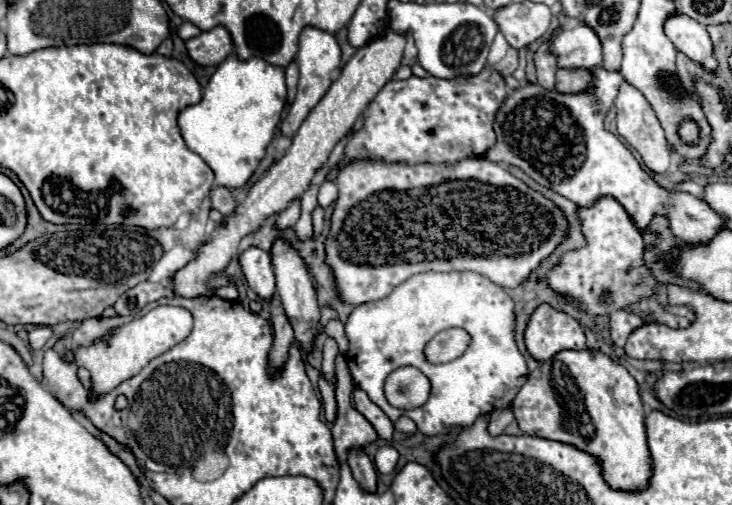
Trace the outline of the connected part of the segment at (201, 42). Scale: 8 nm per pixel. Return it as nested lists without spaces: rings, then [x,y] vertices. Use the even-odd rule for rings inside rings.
[[[214,27],[212,31],[204,31],[198,37],[186,41],[186,49],[192,61],[198,65],[216,67],[234,51],[234,43],[224,27]]]

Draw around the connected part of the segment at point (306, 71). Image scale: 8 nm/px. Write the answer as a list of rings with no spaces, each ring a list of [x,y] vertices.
[[[304,27],[302,33],[300,33],[300,41],[298,41],[296,63],[300,67],[298,95],[296,95],[294,103],[290,105],[290,111],[288,111],[286,119],[280,125],[280,129],[282,129],[284,135],[292,135],[300,127],[300,123],[306,119],[306,115],[310,113],[310,109],[324,97],[324,93],[330,87],[330,83],[332,83],[330,71],[336,71],[338,65],[340,65],[340,47],[338,47],[334,35],[328,33],[328,31],[316,29],[316,27]]]

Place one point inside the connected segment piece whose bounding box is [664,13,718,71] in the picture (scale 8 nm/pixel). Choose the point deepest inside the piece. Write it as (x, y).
(691, 38)

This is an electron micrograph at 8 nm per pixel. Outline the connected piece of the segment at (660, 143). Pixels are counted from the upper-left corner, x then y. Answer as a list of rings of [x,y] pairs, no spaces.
[[[624,83],[620,87],[620,93],[614,101],[616,105],[616,121],[618,121],[618,133],[642,155],[642,161],[646,167],[654,173],[664,173],[670,167],[670,151],[668,151],[668,141],[664,135],[664,129],[660,127],[660,121],[656,119],[656,113],[652,111],[650,103],[644,99],[636,87]]]

